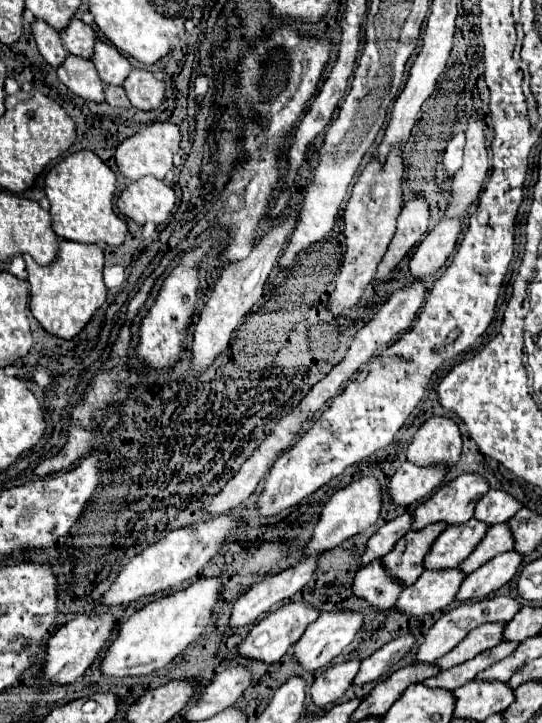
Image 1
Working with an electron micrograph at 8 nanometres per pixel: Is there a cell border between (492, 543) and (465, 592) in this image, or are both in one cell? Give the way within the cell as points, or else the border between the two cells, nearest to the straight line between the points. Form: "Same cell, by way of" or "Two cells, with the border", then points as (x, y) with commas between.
Two cells, with the border (466, 575), (471, 574), (471, 572), (480, 568), (483, 564), (495, 558), (495, 556), (514, 549)

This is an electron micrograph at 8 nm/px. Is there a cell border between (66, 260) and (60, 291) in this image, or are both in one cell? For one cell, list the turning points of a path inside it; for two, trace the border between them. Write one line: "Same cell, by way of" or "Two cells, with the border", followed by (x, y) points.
Same cell, by way of (67, 276)

